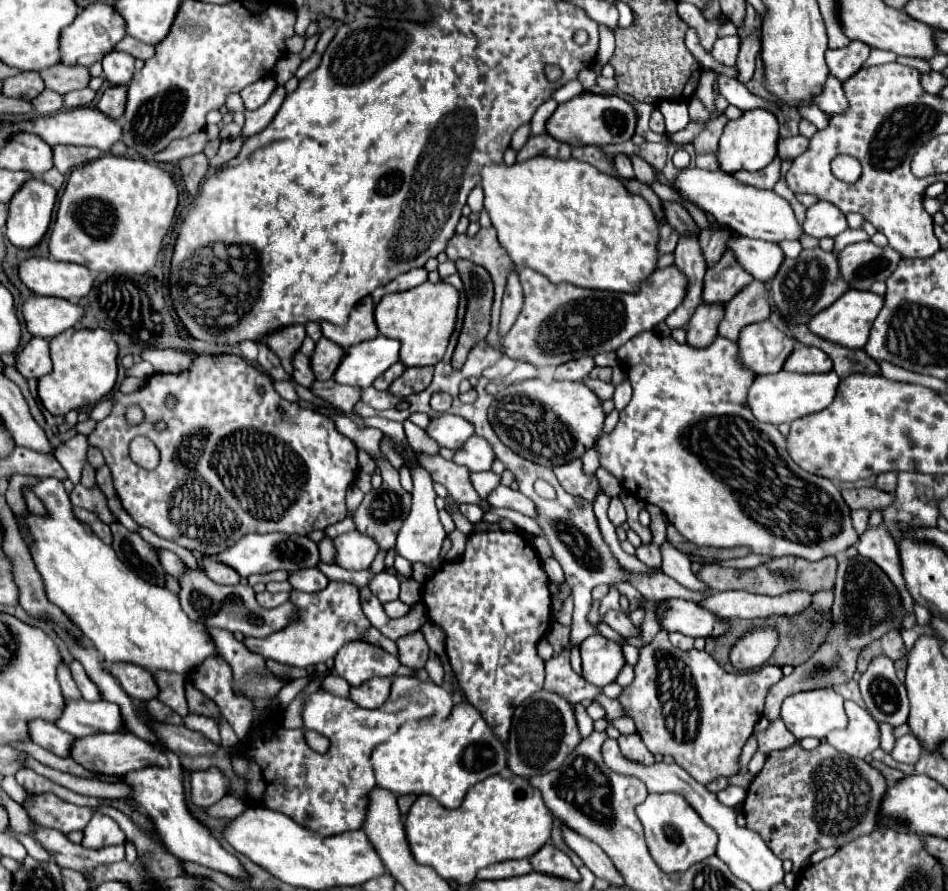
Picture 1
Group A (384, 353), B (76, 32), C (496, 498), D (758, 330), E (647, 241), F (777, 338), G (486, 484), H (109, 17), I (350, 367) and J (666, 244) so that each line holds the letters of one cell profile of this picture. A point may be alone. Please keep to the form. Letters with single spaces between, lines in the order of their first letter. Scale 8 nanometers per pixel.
A I
B H
C
D F
E
G
J

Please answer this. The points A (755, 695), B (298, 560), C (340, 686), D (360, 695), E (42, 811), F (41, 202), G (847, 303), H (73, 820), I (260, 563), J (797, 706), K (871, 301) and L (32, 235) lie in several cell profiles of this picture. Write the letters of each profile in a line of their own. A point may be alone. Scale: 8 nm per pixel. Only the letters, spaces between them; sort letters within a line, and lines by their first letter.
A
B I
C
D
E H
F L
G K
J

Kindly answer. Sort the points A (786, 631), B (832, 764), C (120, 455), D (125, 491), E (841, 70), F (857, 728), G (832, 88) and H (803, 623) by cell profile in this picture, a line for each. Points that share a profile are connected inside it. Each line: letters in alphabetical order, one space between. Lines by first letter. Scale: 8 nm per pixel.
A H
B
C D
E
F
G

